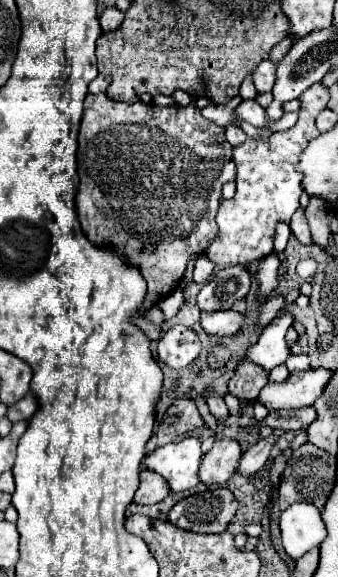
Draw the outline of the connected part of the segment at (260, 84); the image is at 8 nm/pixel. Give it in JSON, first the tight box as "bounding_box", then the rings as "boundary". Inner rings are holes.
{"bounding_box":[253,60,275,92],"boundary":[[[271,60],[261,62],[253,74],[253,82],[257,92],[271,92],[275,82],[275,64]]]}

